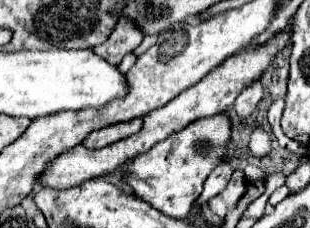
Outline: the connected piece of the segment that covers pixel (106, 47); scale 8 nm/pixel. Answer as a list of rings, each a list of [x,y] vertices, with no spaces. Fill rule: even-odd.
[[[123,16],[117,22],[109,40],[105,44],[93,48],[93,52],[103,56],[105,60],[109,60],[111,64],[119,64],[125,54],[133,52],[141,44],[141,40],[143,40],[143,32],[139,32],[139,28],[135,28],[135,24],[131,24],[131,20],[127,20],[127,16]]]

